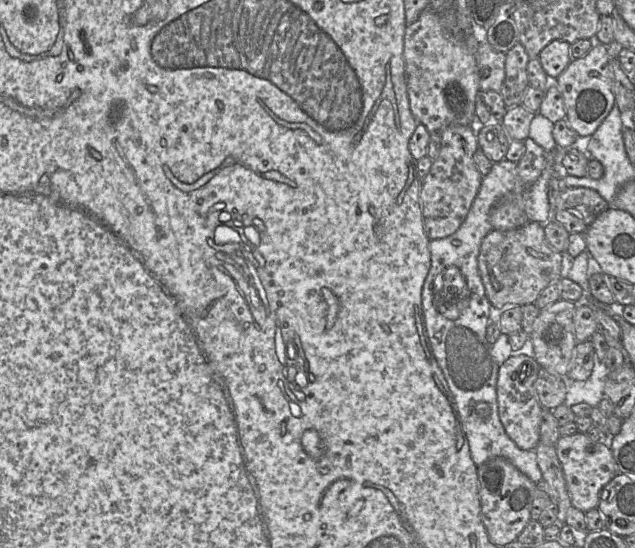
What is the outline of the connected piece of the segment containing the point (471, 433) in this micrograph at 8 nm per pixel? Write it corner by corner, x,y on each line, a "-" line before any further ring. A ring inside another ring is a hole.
507,159
493,162
489,173
483,176
479,191
460,227
445,238
430,240
431,266
422,288
422,309
428,344
446,379
473,462
478,466
491,458
503,457
537,484
542,481
542,475
535,451
520,449
509,438
499,419
496,393
499,365
491,356
491,345
486,340
486,329
492,319
492,306
478,269
481,242
493,229
489,220
490,211
502,196
514,188
516,177
516,162

